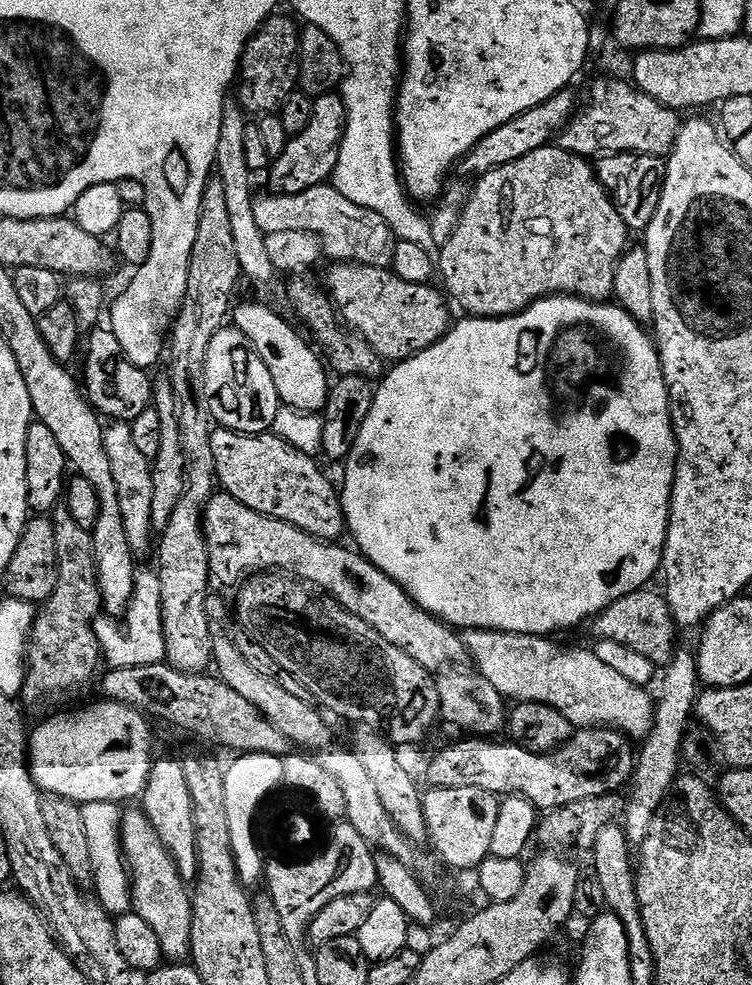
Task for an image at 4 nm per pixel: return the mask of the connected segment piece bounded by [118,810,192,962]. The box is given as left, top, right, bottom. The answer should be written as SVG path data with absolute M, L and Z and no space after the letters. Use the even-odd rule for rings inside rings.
M142 810L123 813L118 829L118 840L122 845L124 863L130 873L132 881L132 907L147 924L158 934L158 942L162 942L162 954L165 961L184 962L189 959L192 951L192 896L189 885L180 876L176 863L170 858L166 846L162 846L162 838L149 822L147 814Z

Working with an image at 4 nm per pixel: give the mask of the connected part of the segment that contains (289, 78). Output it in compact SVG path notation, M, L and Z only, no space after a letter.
M273 14L268 17L266 23L248 41L244 48L244 57L240 59L238 76L242 83L239 85L241 88L238 100L249 113L279 113L293 92L297 91L300 82L301 29L296 28L297 21L291 15L280 15Z

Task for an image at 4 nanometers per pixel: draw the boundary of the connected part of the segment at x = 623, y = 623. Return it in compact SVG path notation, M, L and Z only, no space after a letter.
M641 590L634 594L626 594L626 598L618 598L618 602L611 604L606 611L591 621L590 627L597 641L618 642L634 650L634 654L642 654L642 658L646 658L653 666L666 666L678 651L678 625L667 599L661 593L659 596L652 591Z

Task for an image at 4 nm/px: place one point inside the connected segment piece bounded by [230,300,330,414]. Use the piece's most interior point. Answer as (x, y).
(298, 370)

